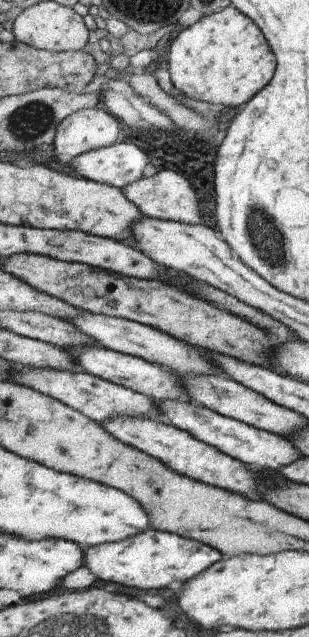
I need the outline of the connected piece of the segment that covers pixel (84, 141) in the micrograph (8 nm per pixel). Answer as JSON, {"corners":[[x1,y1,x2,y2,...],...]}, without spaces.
{"corners":[[86,108,62,120,54,140,54,152,65,167,76,156,118,143,120,122,108,111]]}

